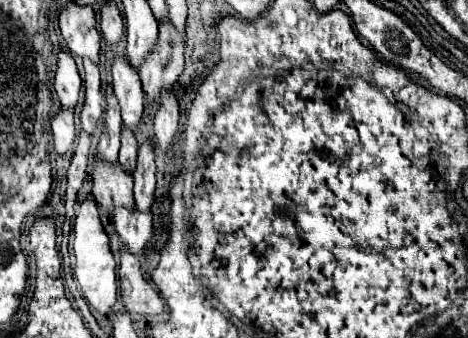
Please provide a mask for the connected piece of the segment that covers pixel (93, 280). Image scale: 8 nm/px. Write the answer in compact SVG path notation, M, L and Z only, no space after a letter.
M87 199L73 225L73 253L75 253L75 277L85 301L101 315L109 315L117 301L117 265L109 249L109 237L99 221L99 211L93 199Z

